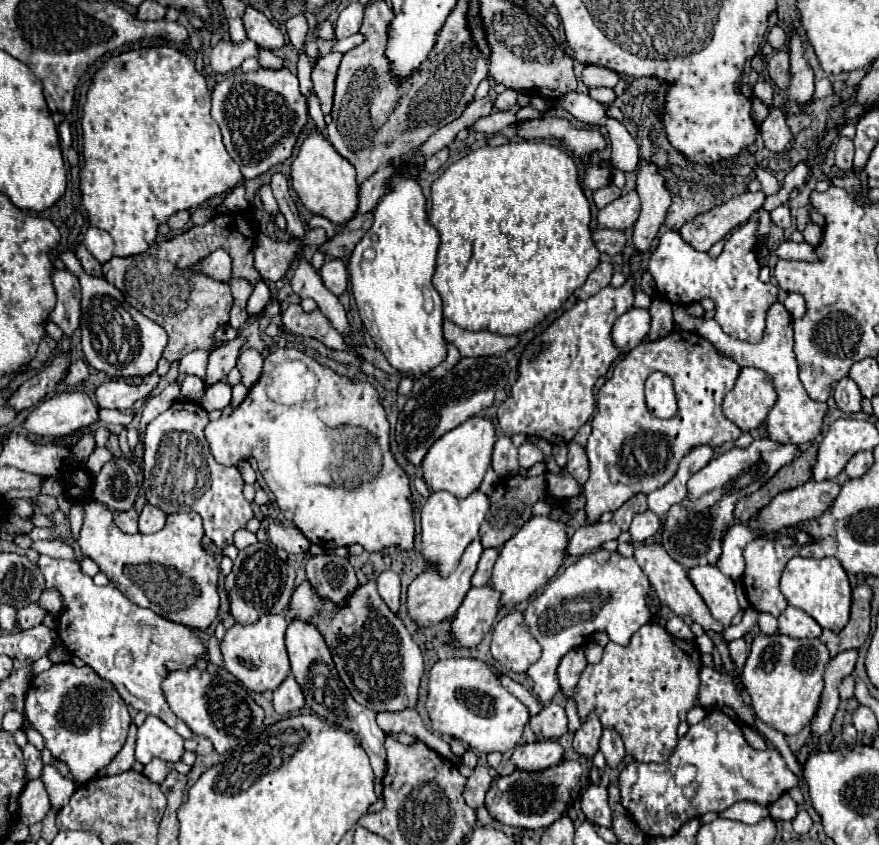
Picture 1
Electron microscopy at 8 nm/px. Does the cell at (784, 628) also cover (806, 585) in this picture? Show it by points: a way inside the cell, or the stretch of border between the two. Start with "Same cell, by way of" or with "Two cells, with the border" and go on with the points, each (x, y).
Two cells, with the border (788, 605), (800, 608), (803, 612), (809, 614), (822, 629)

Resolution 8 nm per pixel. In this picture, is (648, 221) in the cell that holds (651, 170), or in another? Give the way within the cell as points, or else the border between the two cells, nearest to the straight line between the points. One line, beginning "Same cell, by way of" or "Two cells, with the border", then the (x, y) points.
Same cell, by way of (646, 174)

